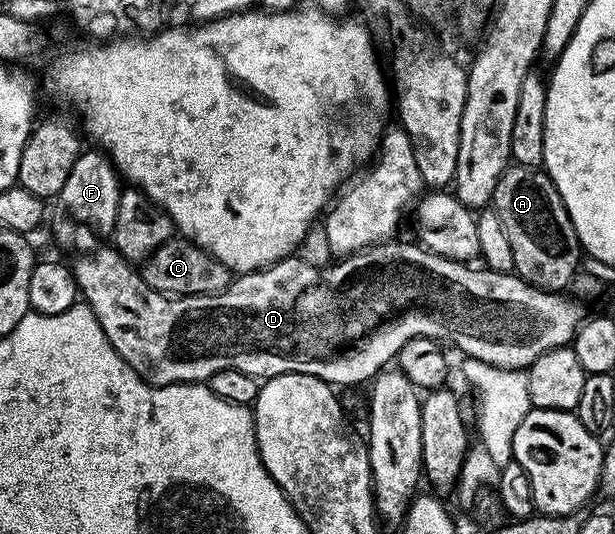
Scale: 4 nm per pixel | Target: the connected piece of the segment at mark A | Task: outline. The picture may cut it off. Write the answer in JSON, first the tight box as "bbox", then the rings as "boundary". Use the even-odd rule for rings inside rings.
{"bbox":[491,164,583,290],"boundary":[[[510,164],[494,189],[491,205],[503,223],[503,231],[507,231],[507,243],[511,243],[511,255],[515,258],[513,267],[517,276],[536,289],[568,290],[579,272],[577,264],[583,258],[583,250],[581,240],[577,238],[575,227],[567,215],[567,207],[549,174],[531,165]]]}

